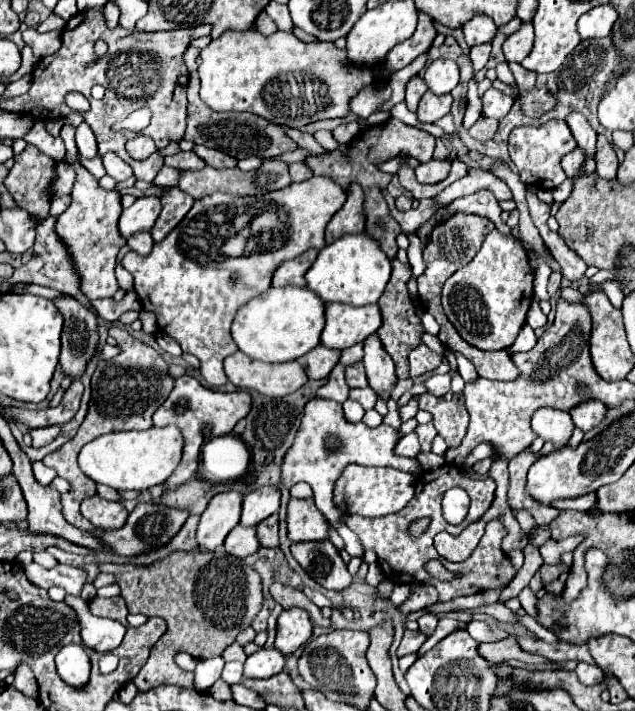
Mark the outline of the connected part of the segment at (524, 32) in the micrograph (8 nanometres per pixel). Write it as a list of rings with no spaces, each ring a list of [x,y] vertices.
[[[522,22],[522,26],[510,34],[504,42],[504,56],[508,62],[522,62],[530,50],[532,50],[532,42],[534,42],[534,34],[532,34],[532,24],[530,22]]]

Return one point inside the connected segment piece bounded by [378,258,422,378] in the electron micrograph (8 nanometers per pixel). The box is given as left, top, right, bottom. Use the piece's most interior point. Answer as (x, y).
(400, 331)

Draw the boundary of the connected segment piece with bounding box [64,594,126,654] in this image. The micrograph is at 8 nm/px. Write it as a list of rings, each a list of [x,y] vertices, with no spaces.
[[[68,594],[64,602],[68,606],[72,606],[76,616],[78,616],[84,646],[88,646],[92,650],[98,650],[102,654],[112,652],[112,650],[116,650],[120,646],[120,642],[122,642],[122,638],[126,634],[126,628],[118,620],[94,616],[90,612],[88,604],[82,598],[74,598],[74,596]]]

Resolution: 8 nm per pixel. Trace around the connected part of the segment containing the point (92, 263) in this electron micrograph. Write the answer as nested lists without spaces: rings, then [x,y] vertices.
[[[64,124],[60,130],[60,138],[66,144],[68,164],[76,170],[78,178],[76,178],[74,190],[70,194],[70,198],[72,198],[70,206],[58,216],[56,232],[58,232],[58,236],[62,236],[64,244],[72,252],[72,258],[76,262],[76,268],[78,268],[78,274],[80,274],[80,280],[82,280],[82,292],[90,300],[112,298],[120,288],[116,274],[114,274],[114,268],[116,268],[114,248],[118,248],[118,252],[120,252],[120,248],[126,244],[126,240],[122,240],[122,236],[118,236],[118,226],[116,226],[120,212],[122,212],[120,193],[100,188],[98,180],[80,164],[74,126]]]

